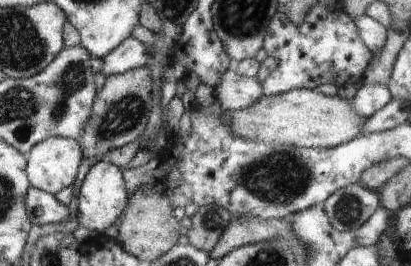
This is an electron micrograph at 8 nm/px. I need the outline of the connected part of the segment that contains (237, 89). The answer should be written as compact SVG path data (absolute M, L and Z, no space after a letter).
M228 69L215 88L215 98L224 111L238 111L254 106L264 96L261 84L255 78L236 74Z

